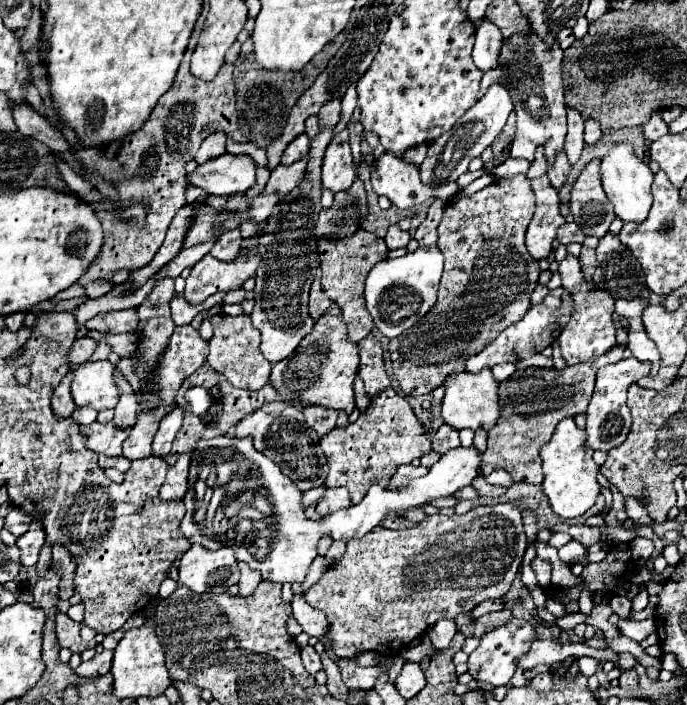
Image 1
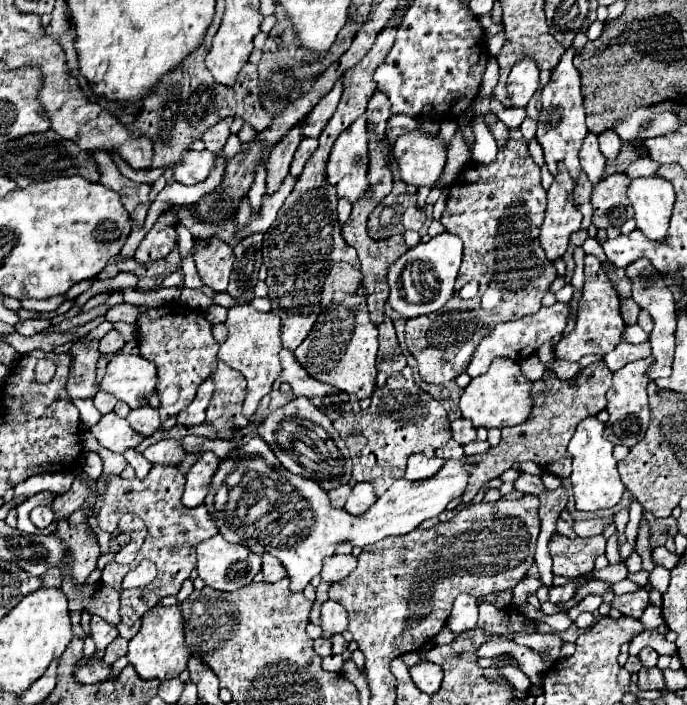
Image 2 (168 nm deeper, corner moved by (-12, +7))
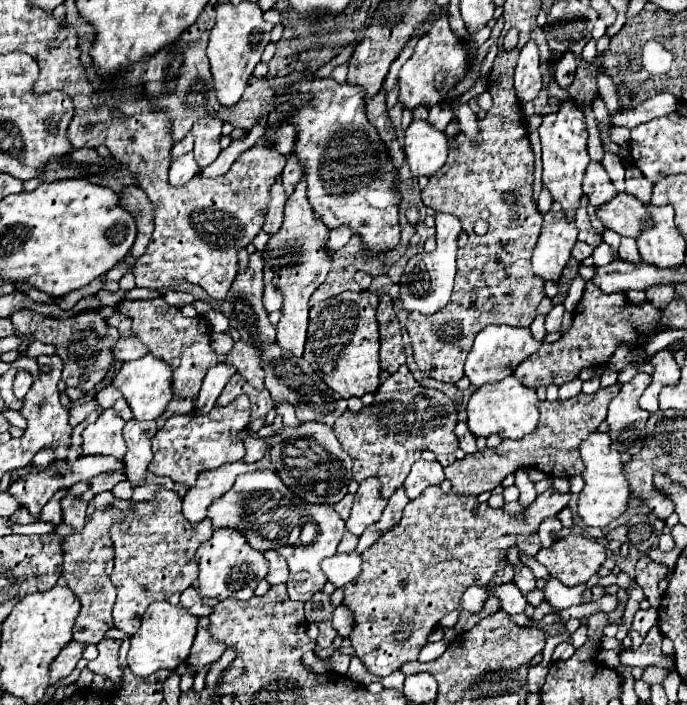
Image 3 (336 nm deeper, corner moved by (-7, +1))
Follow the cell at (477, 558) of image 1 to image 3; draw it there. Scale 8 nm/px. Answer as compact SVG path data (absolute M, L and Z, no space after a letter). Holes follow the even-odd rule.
M439 485L427 487L417 499L409 501L403 509L401 525L395 531L385 533L363 557L363 571L357 579L345 585L343 605L353 611L353 631L349 635L355 655L365 663L367 671L385 677L401 669L403 663L417 661L419 651L427 643L427 635L439 625L439 621L457 609L459 595L471 583L489 583L493 575L505 567L507 549L517 543L519 537L529 537L537 531L539 523L547 517L555 517L567 507L571 493L559 493L553 485L537 495L535 503L525 511L523 519L515 519L503 509L491 509L487 503L479 503L475 495L455 495L453 491L443 493Z

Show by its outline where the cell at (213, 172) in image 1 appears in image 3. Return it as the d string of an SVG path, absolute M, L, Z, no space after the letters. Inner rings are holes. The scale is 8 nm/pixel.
M185 153L185 155L177 157L177 159L171 163L171 169L169 169L169 183L171 183L171 185L189 183L199 171L201 171L201 169L199 169L199 165L195 163L193 155L191 155L191 153Z

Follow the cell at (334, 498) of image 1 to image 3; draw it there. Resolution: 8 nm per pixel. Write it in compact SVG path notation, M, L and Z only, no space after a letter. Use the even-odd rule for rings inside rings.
M375 477L365 479L359 485L359 491L355 493L351 517L347 519L347 529L351 533L355 533L357 537L361 537L363 531L369 525L377 523L377 519L383 513L385 505L387 505L387 501L381 497L381 483L379 483L379 479L375 479Z

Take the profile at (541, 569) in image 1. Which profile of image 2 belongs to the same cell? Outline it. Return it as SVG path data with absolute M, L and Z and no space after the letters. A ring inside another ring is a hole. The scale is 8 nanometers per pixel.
M554 535L550 539L550 555L554 561L554 575L580 577L594 569L594 559L606 549L606 539L602 535L588 539L568 539L564 535Z

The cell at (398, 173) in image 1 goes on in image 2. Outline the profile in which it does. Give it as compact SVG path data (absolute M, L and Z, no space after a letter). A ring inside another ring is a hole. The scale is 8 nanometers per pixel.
M420 129L404 131L394 147L392 159L406 185L434 185L446 163L446 149L438 137L430 137Z

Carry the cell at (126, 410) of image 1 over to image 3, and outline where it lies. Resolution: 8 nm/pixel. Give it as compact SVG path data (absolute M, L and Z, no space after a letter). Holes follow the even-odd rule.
M131 419L123 427L123 437L127 443L125 473L133 487L145 483L145 473L151 463L151 439L157 433L157 421L137 421Z

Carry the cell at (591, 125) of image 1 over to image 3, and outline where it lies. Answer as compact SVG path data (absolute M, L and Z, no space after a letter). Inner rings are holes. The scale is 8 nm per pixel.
M605 153L605 159L603 159L603 167L605 171L609 173L613 185L617 187L617 191L625 191L625 169L623 165L619 163L619 157L613 155L613 153Z

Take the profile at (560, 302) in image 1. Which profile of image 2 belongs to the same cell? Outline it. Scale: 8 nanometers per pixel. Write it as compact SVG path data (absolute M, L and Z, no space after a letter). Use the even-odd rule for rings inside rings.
M554 303L552 307L542 307L538 313L534 315L528 315L528 317L522 317L522 319L516 319L516 321L508 321L508 323L498 323L494 327L494 331L490 335L486 335L482 339L482 343L478 345L466 373L470 377L476 377L476 375L482 375L488 371L492 359L496 357L508 357L508 359L514 359L514 361L522 361L522 359L528 359L532 353L538 351L538 347L546 341L550 341L554 335L562 333L566 323L568 323L568 317L570 317L570 305L568 303Z

